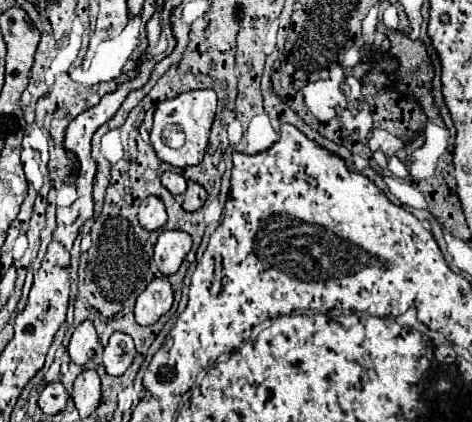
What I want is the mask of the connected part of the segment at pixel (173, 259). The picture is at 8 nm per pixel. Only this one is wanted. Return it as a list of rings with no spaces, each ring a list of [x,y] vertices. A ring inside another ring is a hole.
[[[180,230],[162,232],[154,246],[154,262],[164,276],[178,272],[182,260],[192,248],[192,238]]]

